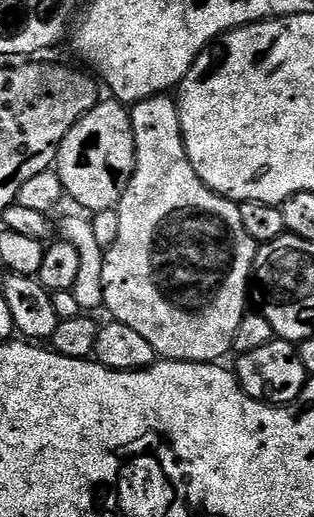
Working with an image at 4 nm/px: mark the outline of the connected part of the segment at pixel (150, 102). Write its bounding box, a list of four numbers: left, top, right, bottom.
[102,92,258,362]

